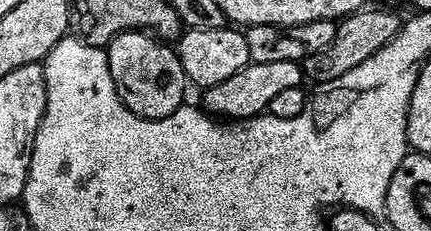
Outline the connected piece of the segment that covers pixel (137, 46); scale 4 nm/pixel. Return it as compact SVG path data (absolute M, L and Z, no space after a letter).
M144 30L120 32L109 41L107 55L115 90L127 110L145 120L158 120L167 118L176 108L181 107L186 99L185 71L176 51L166 41Z

